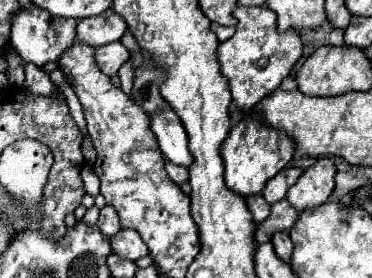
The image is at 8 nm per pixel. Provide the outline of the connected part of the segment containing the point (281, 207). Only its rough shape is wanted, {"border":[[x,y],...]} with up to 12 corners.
{"border":[[287,200],[271,206],[259,224],[257,242],[271,242],[275,232],[291,230],[299,218]]}

